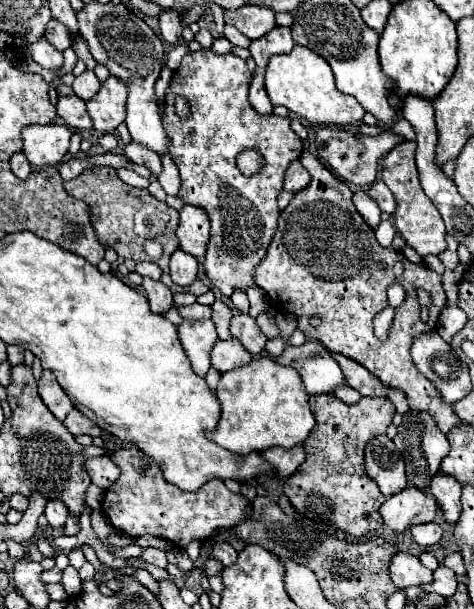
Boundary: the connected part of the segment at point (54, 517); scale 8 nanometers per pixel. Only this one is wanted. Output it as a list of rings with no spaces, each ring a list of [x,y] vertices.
[[[50,500],[46,510],[44,510],[44,516],[48,520],[48,526],[62,528],[66,524],[66,518],[68,518],[68,508],[60,500]]]

